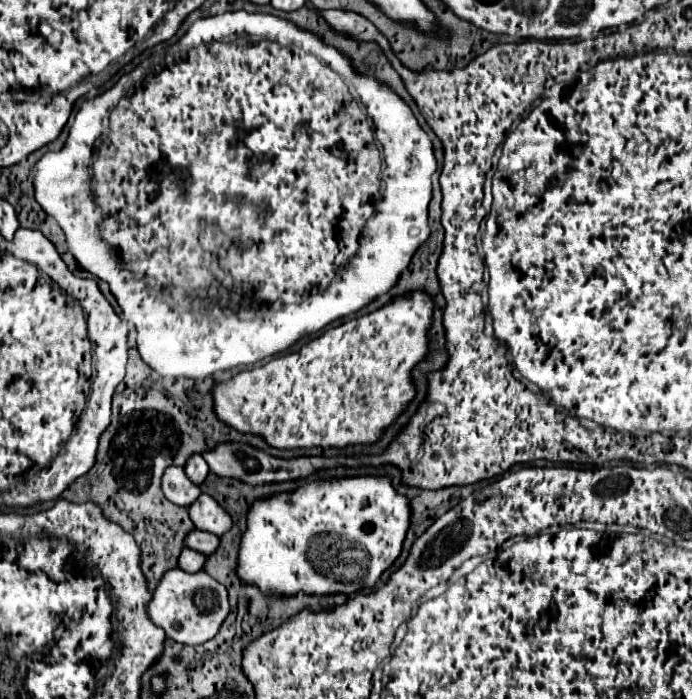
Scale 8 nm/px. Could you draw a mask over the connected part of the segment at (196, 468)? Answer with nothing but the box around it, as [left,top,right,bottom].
[185,456,209,486]

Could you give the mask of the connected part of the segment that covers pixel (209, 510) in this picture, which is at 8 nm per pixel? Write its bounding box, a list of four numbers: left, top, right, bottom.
[189,494,233,536]

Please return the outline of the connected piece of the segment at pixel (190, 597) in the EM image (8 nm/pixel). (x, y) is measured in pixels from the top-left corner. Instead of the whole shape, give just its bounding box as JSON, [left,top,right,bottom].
[149,568,229,644]

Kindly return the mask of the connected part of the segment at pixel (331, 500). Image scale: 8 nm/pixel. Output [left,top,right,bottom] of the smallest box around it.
[237,478,409,594]

